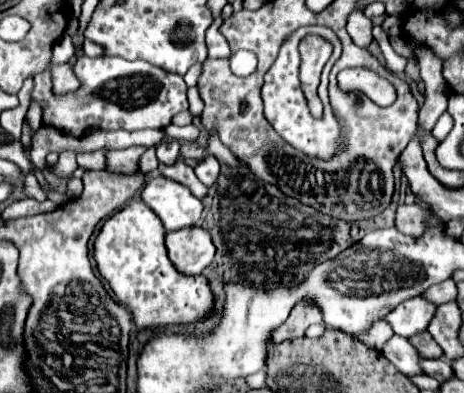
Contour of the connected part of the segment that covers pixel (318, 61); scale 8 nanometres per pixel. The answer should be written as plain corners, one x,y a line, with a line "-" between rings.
306,35
300,43
300,83
304,97
308,101
310,113
314,117
322,117
322,101
318,97
317,89
320,73
324,69
332,54
333,47
329,41
320,35

